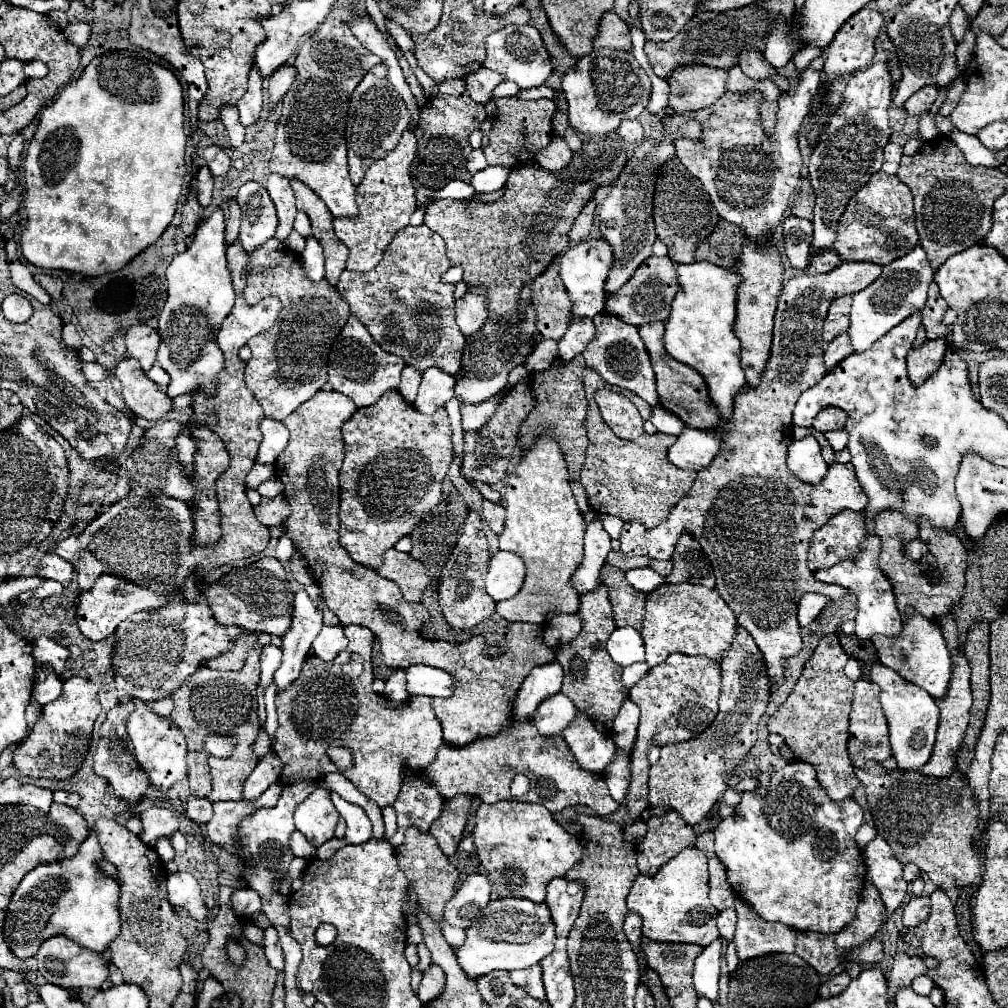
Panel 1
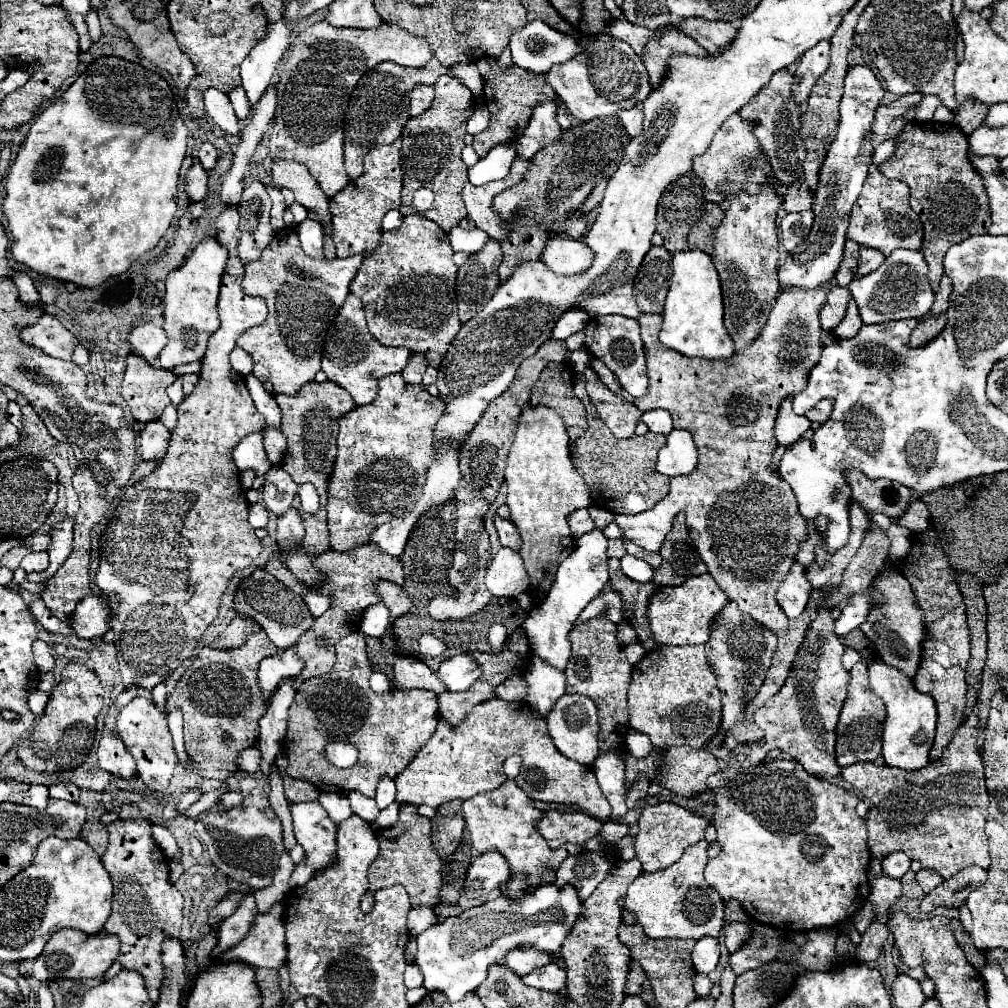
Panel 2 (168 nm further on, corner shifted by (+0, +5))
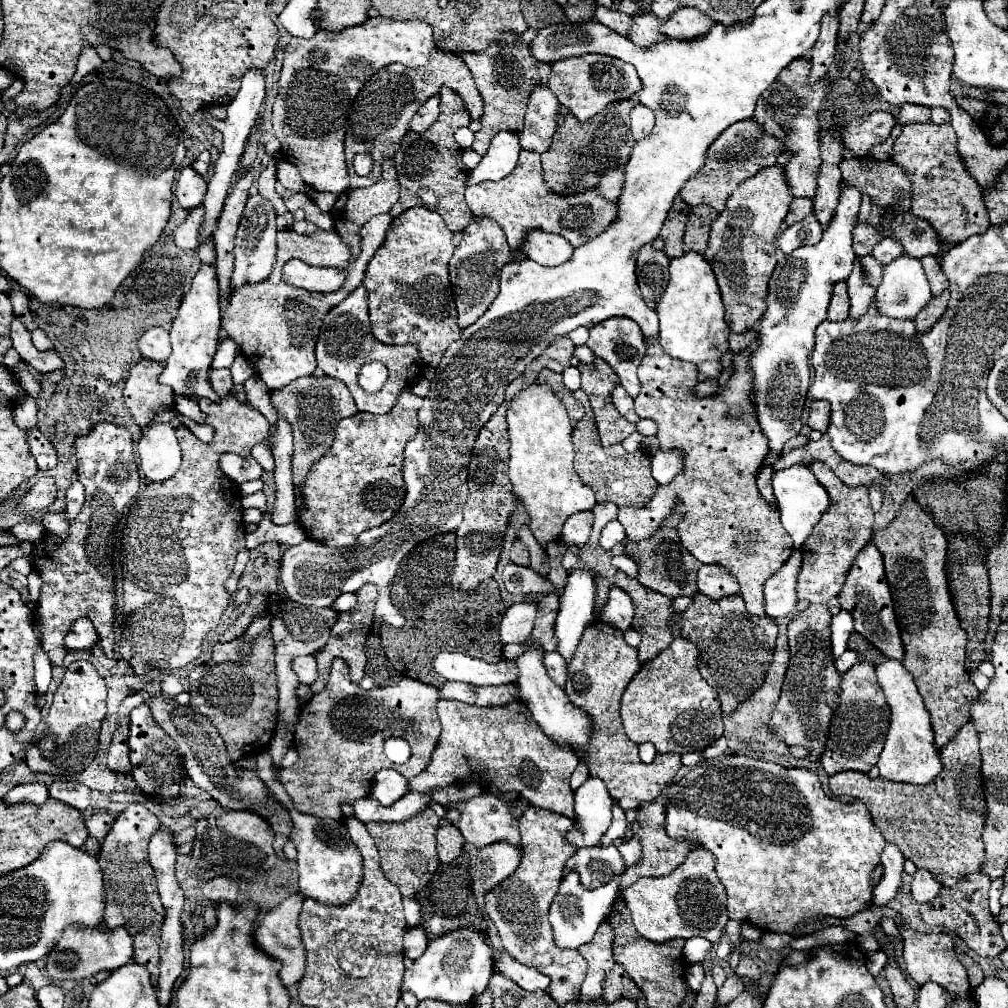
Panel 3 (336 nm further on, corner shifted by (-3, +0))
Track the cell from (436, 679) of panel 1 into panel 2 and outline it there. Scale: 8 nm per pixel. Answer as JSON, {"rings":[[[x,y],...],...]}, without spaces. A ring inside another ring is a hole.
{"rings":[[[460,653],[444,659],[436,671],[436,675],[446,683],[448,691],[464,691],[480,677],[480,673],[482,669],[470,653]]]}

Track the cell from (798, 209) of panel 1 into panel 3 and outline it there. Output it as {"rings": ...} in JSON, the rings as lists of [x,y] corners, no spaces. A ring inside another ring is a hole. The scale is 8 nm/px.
{"rings":[[[793,198],[791,210],[789,210],[785,222],[787,222],[787,226],[791,226],[791,224],[803,220],[811,212],[813,212],[813,200],[811,198]]]}

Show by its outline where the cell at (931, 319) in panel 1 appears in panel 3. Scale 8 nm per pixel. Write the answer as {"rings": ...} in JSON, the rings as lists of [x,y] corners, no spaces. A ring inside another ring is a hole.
{"rings":[[[911,122],[893,142],[891,160],[905,168],[905,174],[911,182],[911,212],[919,218],[925,218],[935,228],[943,252],[991,226],[985,204],[981,202],[981,188],[961,164],[957,152],[957,134],[951,124],[937,126],[933,122]]]}

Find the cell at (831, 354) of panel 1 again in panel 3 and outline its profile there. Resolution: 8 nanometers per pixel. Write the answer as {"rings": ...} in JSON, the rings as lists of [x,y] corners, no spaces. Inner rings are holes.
{"rings":[[[855,260],[853,272],[849,274],[847,280],[849,286],[849,298],[851,298],[851,318],[861,318],[865,316],[865,310],[869,310],[873,296],[875,296],[875,288],[863,282],[863,274],[861,274],[861,264]]]}

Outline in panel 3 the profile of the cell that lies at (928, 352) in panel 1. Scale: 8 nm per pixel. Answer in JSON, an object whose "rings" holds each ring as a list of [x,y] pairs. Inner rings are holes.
{"rings":[[[945,290],[941,296],[933,296],[931,302],[921,310],[921,314],[915,318],[915,328],[917,332],[925,334],[929,328],[937,324],[937,320],[945,314],[949,302],[949,290]]]}

